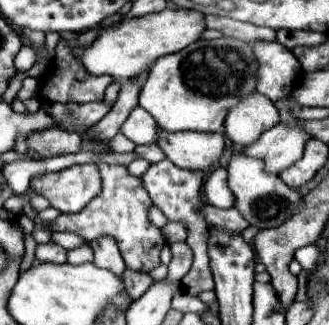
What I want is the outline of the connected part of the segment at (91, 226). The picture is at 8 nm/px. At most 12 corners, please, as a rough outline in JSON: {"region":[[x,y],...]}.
{"region":[[103,162],[101,192],[51,230],[113,236],[149,272],[167,244],[151,198],[125,166]]}

